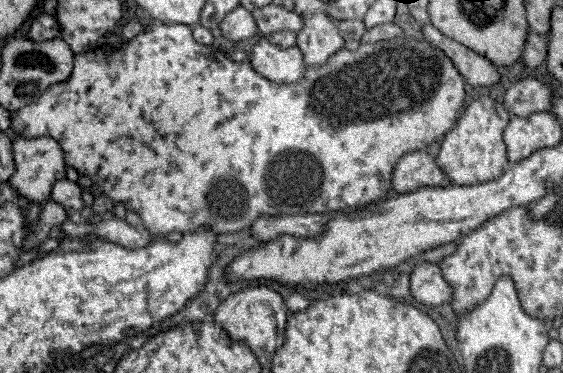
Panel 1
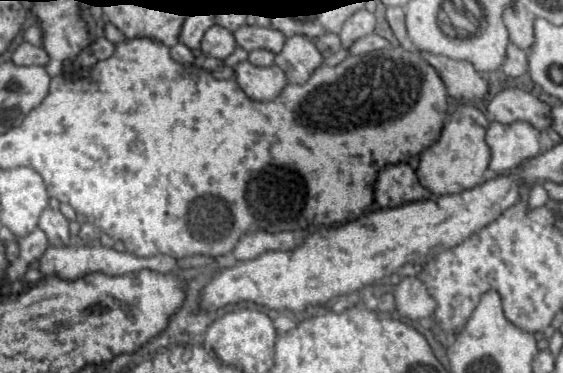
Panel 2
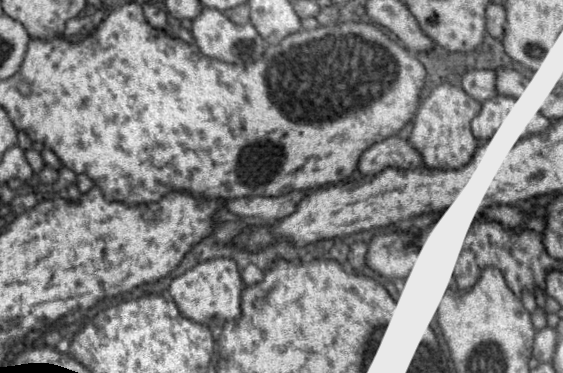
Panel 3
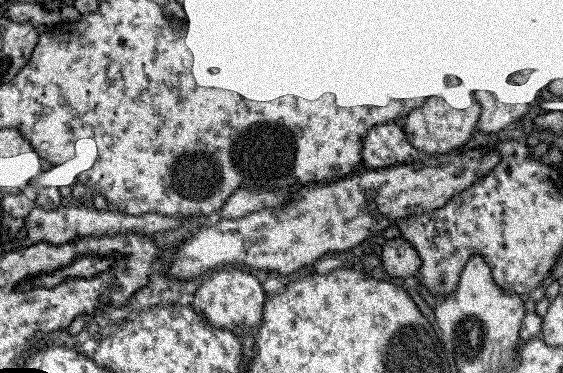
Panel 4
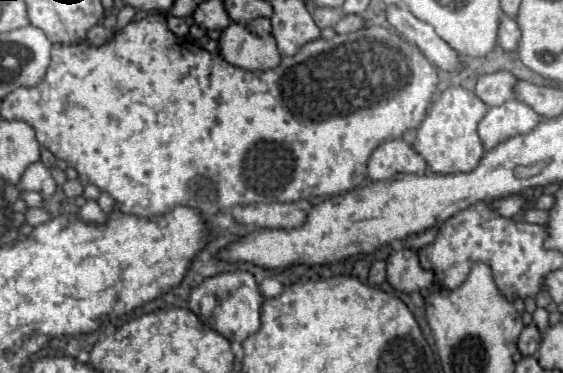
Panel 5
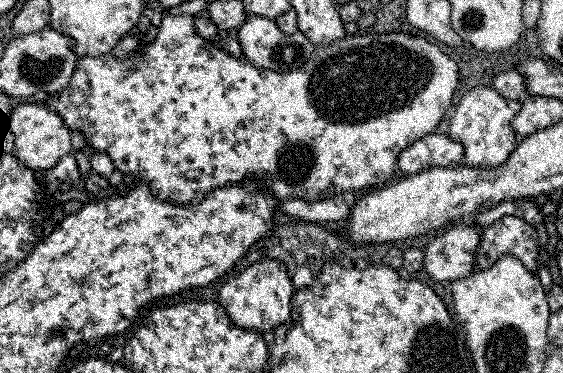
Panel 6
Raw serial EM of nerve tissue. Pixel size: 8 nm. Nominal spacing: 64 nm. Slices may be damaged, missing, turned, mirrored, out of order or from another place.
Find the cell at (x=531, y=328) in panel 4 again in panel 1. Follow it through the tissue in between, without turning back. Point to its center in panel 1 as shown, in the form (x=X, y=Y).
(x=555, y=356)

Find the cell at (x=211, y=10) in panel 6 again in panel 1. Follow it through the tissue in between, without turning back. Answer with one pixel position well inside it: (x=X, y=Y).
(x=239, y=25)

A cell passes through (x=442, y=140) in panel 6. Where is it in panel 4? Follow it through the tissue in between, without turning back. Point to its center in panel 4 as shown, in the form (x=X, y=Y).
(x=385, y=146)

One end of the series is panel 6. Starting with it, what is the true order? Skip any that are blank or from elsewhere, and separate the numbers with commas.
6, 3, 5, 1, 2, 4

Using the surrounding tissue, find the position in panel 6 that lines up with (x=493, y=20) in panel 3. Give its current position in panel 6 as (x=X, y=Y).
(x=531, y=19)

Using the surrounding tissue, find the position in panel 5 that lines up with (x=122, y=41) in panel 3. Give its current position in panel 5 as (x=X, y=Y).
(x=144, y=54)

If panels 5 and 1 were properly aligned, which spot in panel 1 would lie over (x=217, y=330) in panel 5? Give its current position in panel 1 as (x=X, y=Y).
(x=244, y=343)

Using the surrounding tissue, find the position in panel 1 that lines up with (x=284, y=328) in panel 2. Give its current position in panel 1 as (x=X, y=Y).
(x=294, y=310)

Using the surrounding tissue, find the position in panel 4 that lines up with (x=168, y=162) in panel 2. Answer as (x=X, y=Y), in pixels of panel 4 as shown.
(x=157, y=121)

